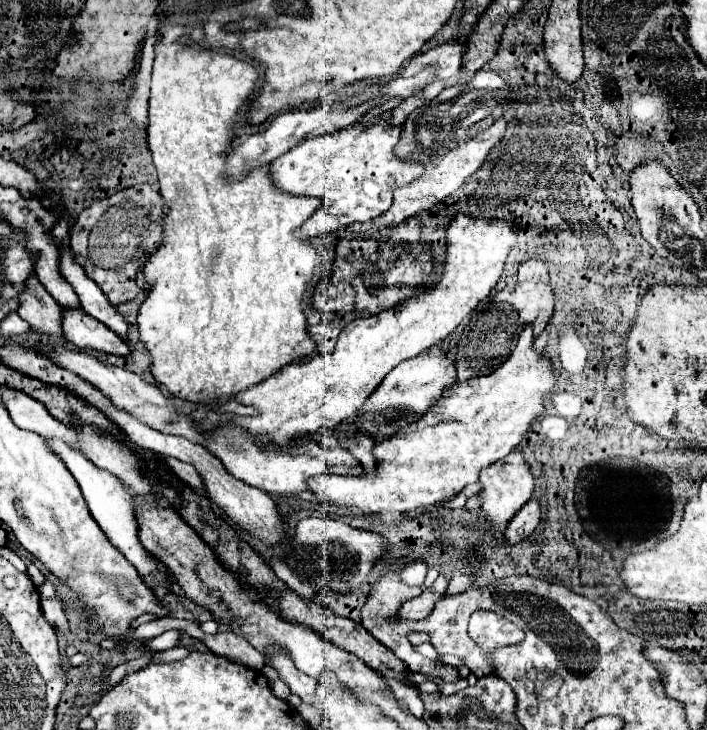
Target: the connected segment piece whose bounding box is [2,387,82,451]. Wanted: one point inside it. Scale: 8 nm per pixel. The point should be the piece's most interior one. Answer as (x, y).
(28, 414)

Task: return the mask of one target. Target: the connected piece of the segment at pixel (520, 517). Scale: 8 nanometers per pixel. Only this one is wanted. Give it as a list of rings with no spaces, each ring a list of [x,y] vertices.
[[[538,499],[526,501],[526,505],[522,505],[522,509],[508,523],[508,529],[506,529],[508,543],[518,543],[526,539],[538,527],[540,519],[542,519],[540,501]]]

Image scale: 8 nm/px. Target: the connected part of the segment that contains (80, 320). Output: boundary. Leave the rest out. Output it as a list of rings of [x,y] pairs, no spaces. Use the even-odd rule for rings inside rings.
[[[64,313],[66,339],[78,349],[96,349],[108,355],[128,357],[132,349],[114,331],[86,313]]]

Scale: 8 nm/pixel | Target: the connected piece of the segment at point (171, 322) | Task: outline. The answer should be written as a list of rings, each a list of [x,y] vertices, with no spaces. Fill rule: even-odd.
[[[170,25],[170,29],[162,29],[160,41],[156,43],[154,51],[154,69],[152,69],[152,93],[150,93],[150,109],[148,109],[148,147],[154,157],[154,165],[158,171],[158,187],[160,195],[164,197],[166,205],[170,207],[168,215],[164,217],[164,247],[156,253],[150,255],[150,265],[146,265],[146,281],[150,283],[150,293],[148,299],[142,303],[140,313],[138,313],[138,329],[140,329],[140,341],[148,347],[152,355],[152,375],[156,381],[168,387],[168,391],[176,397],[188,399],[188,401],[210,401],[216,399],[216,405],[220,409],[226,409],[226,413],[254,413],[254,409],[246,409],[244,405],[238,405],[236,401],[230,401],[230,395],[244,391],[256,383],[262,383],[264,379],[272,377],[278,373],[284,365],[290,365],[294,361],[300,361],[302,357],[310,355],[316,347],[314,339],[308,333],[306,327],[306,315],[304,309],[308,307],[308,301],[312,299],[310,295],[310,283],[316,275],[316,271],[324,265],[322,255],[314,249],[310,239],[306,237],[296,237],[296,229],[304,225],[304,221],[320,209],[324,203],[318,197],[296,197],[292,193],[284,193],[274,185],[270,165],[260,165],[252,171],[246,173],[242,179],[230,179],[226,175],[226,163],[232,153],[232,143],[234,143],[234,127],[240,121],[240,115],[244,113],[242,107],[248,105],[248,99],[256,87],[258,81],[258,71],[252,63],[242,61],[230,53],[222,53],[218,49],[210,49],[200,45],[204,39],[204,27],[200,25]],[[182,37],[188,37],[192,43],[186,45],[182,43]]]

